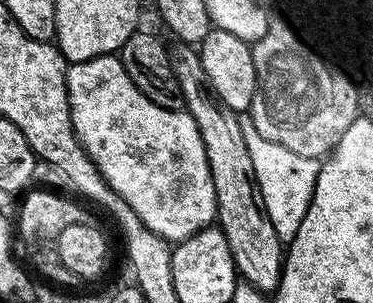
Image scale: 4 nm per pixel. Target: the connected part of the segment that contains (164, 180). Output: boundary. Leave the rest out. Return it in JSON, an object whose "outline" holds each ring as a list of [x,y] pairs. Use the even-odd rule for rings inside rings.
{"outline":[[[116,54],[69,64],[66,90],[72,128],[84,152],[96,164],[100,177],[127,202],[150,231],[169,242],[179,242],[216,220],[214,182],[210,178],[202,134],[198,134],[198,126],[194,126],[194,118],[190,118],[187,110],[166,110],[150,102],[150,98],[130,82],[130,74],[126,74],[126,66],[122,66]]]}

